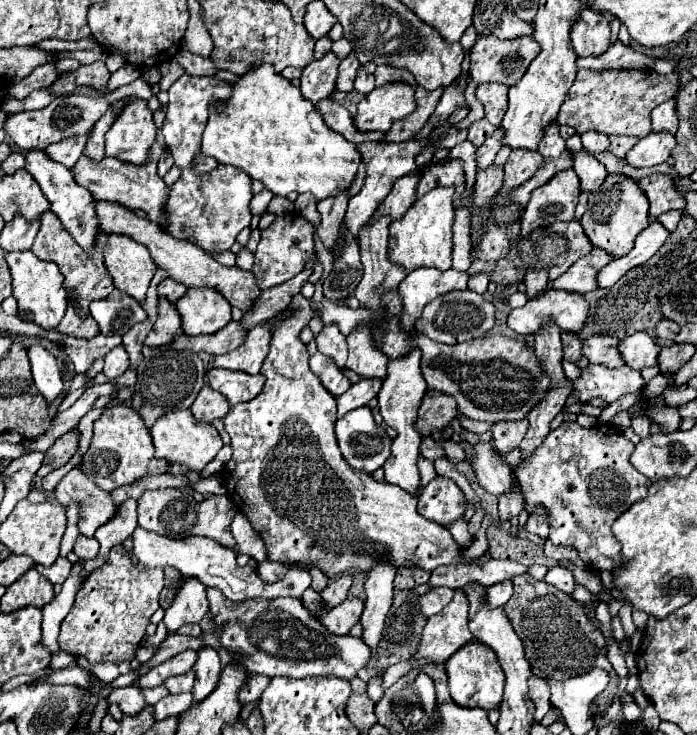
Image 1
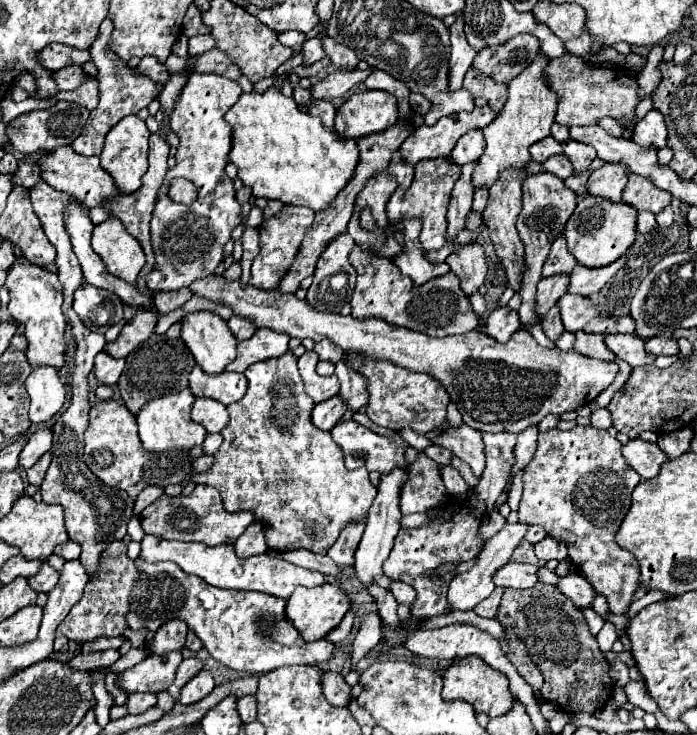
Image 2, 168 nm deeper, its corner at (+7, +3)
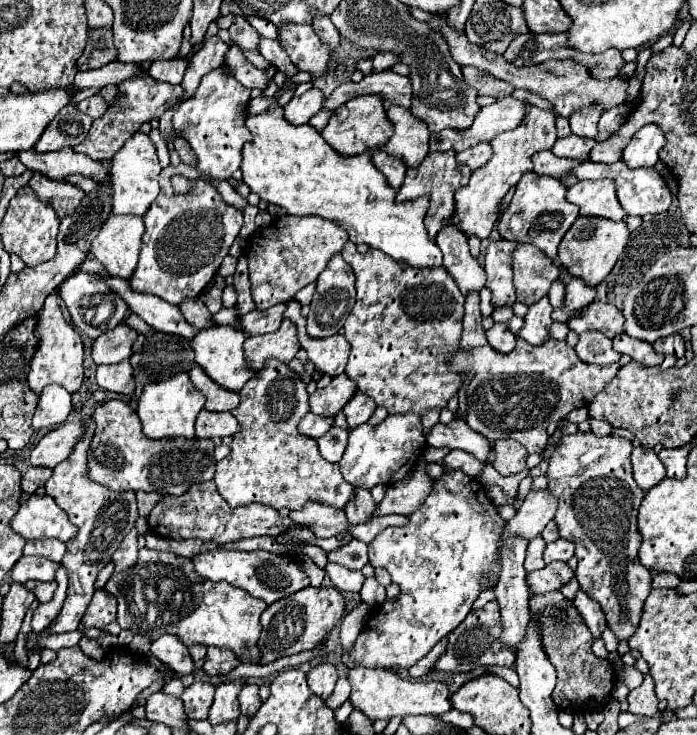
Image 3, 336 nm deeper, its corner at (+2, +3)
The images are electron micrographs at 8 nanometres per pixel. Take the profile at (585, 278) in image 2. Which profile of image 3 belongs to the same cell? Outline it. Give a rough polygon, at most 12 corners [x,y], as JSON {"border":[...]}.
{"border":[[577,281],[567,283],[565,309],[555,309],[555,321],[567,321],[575,311],[589,305],[597,289]]}

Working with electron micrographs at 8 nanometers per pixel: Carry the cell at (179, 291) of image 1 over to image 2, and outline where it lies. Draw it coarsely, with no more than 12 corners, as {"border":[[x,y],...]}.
{"border":[[190,289],[176,293],[156,293],[154,305],[160,315],[182,307]]}

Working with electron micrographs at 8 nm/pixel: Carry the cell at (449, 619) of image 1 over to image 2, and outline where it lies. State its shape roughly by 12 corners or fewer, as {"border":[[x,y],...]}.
{"border":[[506,523],[484,543],[474,567],[450,583],[452,611],[474,609],[494,591],[526,523]]}

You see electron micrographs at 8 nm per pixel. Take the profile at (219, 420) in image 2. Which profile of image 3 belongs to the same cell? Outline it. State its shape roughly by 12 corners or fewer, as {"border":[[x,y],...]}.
{"border":[[203,409],[197,415],[199,439],[229,437],[239,431],[233,413]]}

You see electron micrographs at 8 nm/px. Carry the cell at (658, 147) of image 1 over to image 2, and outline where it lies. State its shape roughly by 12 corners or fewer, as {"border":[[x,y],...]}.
{"border":[[624,165],[596,169],[586,193],[620,201],[626,185]]}

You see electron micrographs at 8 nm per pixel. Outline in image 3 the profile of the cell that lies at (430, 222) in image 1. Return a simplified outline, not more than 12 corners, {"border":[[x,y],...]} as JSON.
{"border":[[453,151],[407,169],[395,201],[429,195],[429,239],[453,217],[455,189],[471,169]]}

